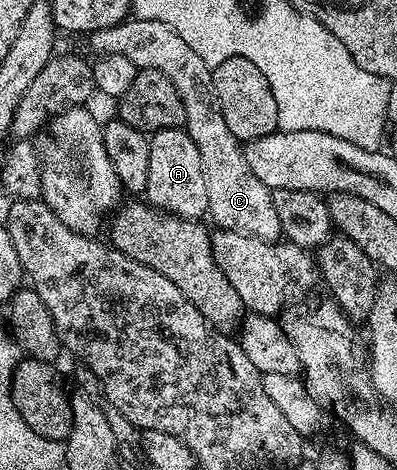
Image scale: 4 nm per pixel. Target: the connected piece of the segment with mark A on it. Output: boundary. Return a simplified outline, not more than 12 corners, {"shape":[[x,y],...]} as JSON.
{"shape":[[184,128],[151,133],[147,203],[199,221],[202,154]]}

